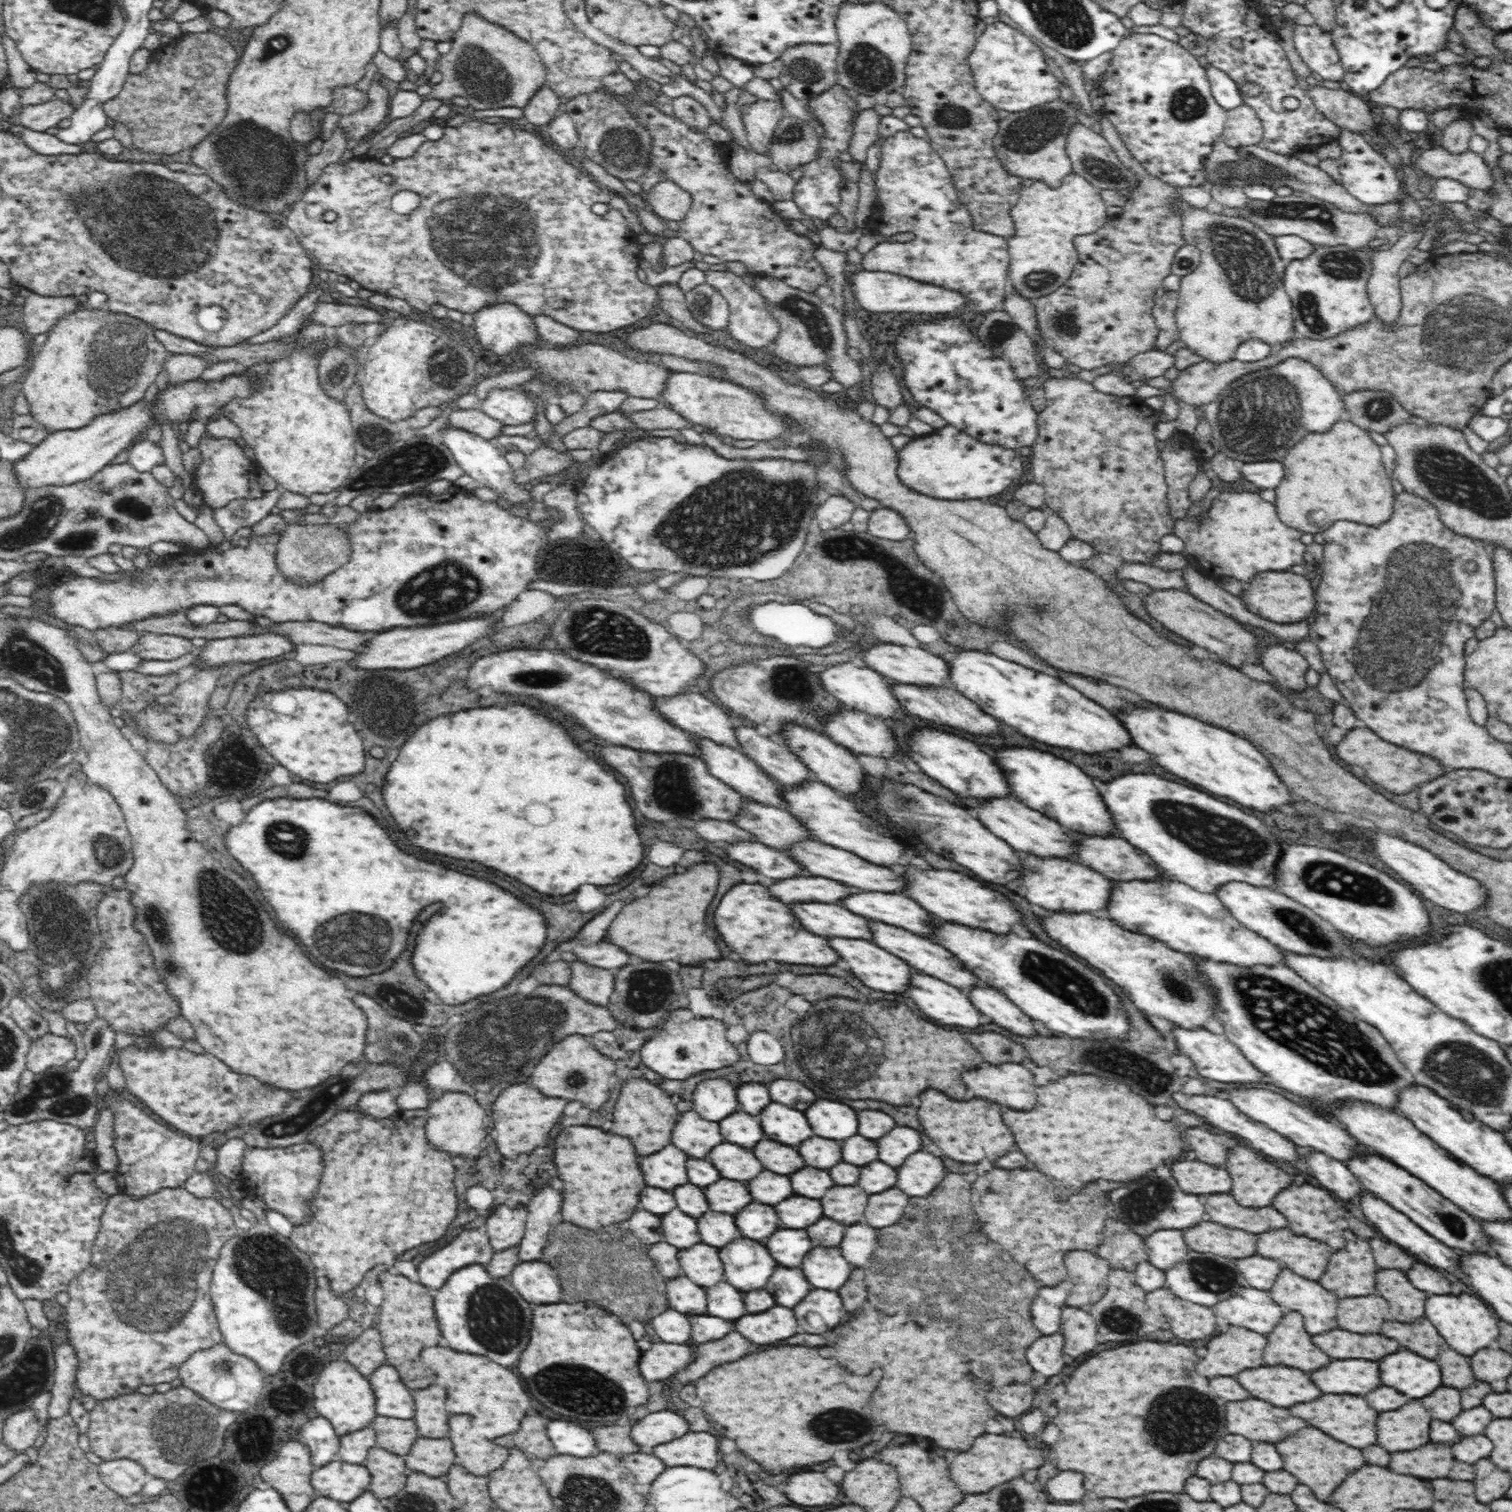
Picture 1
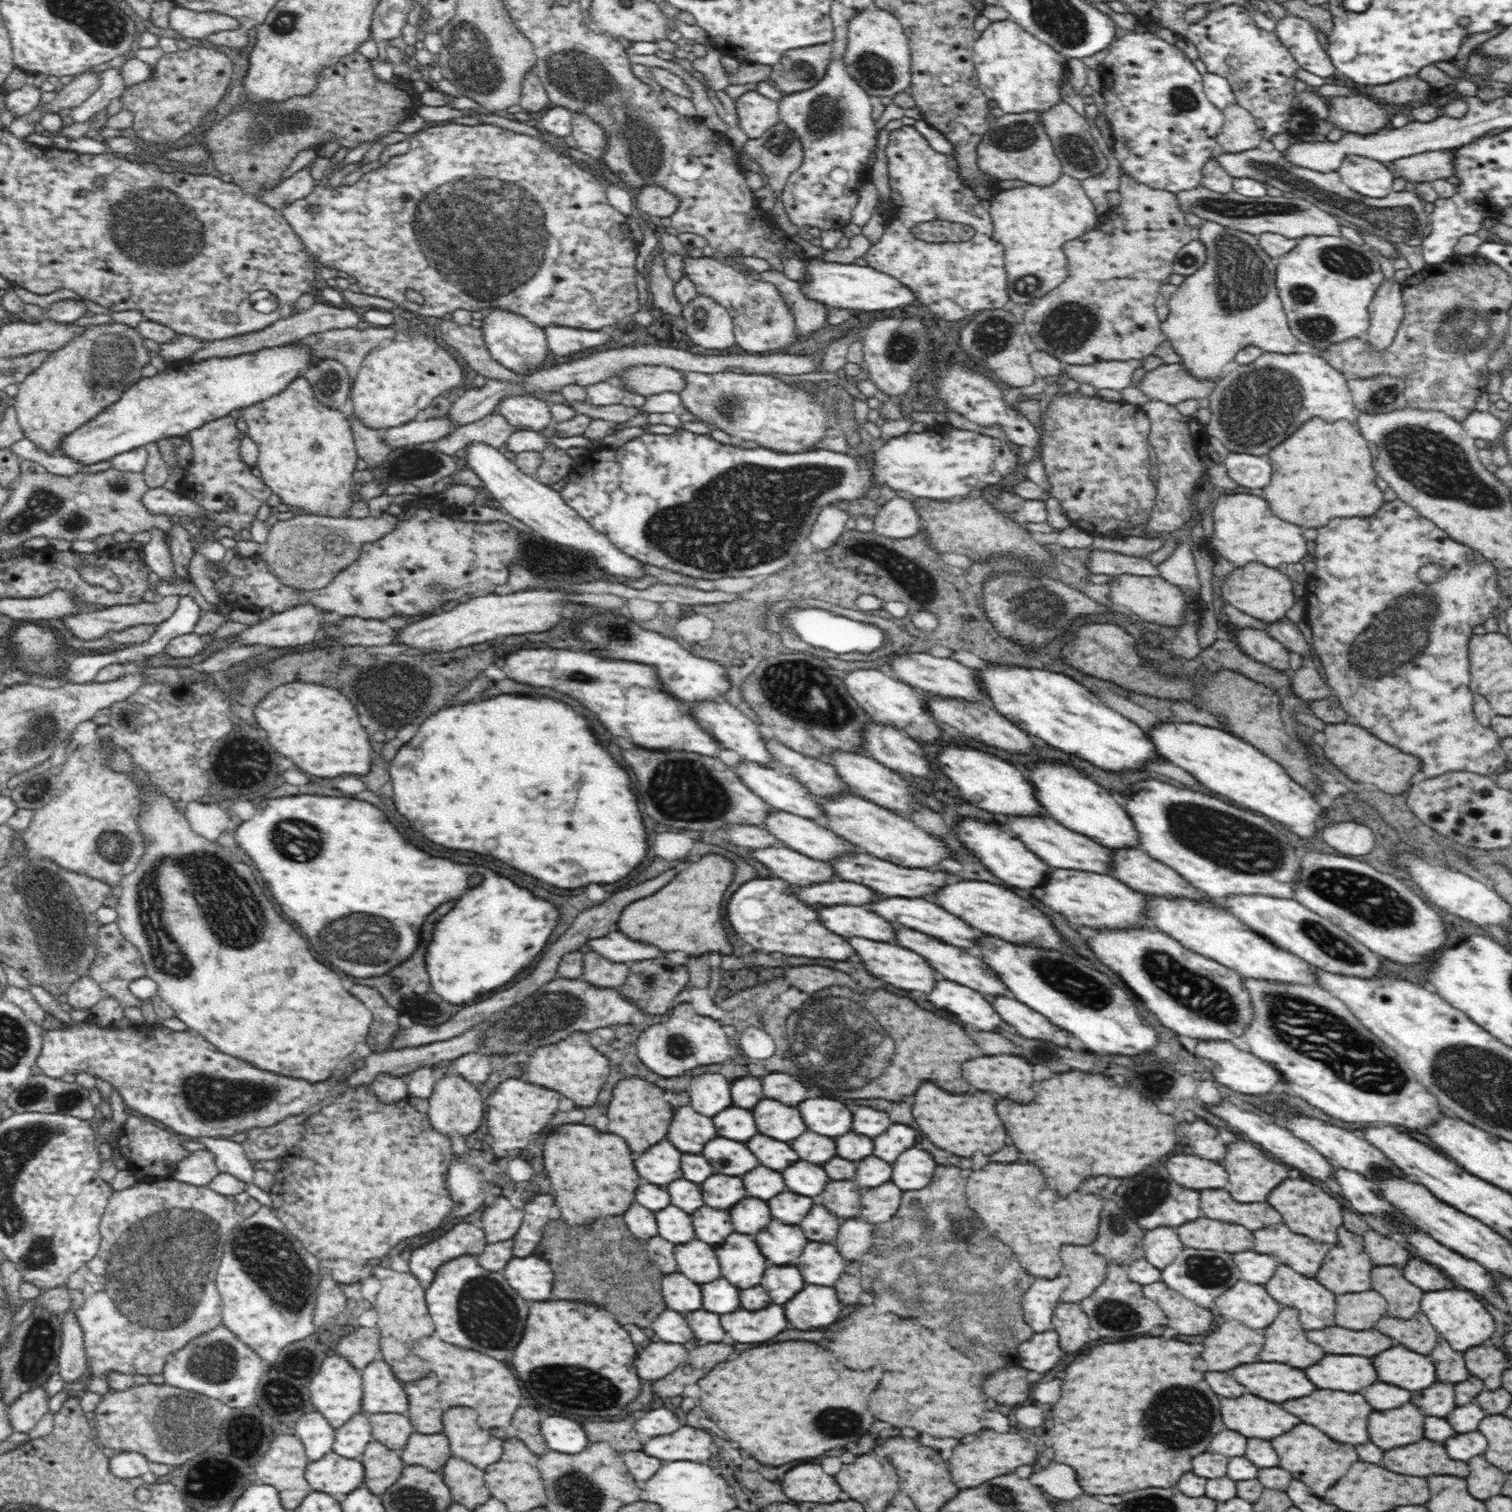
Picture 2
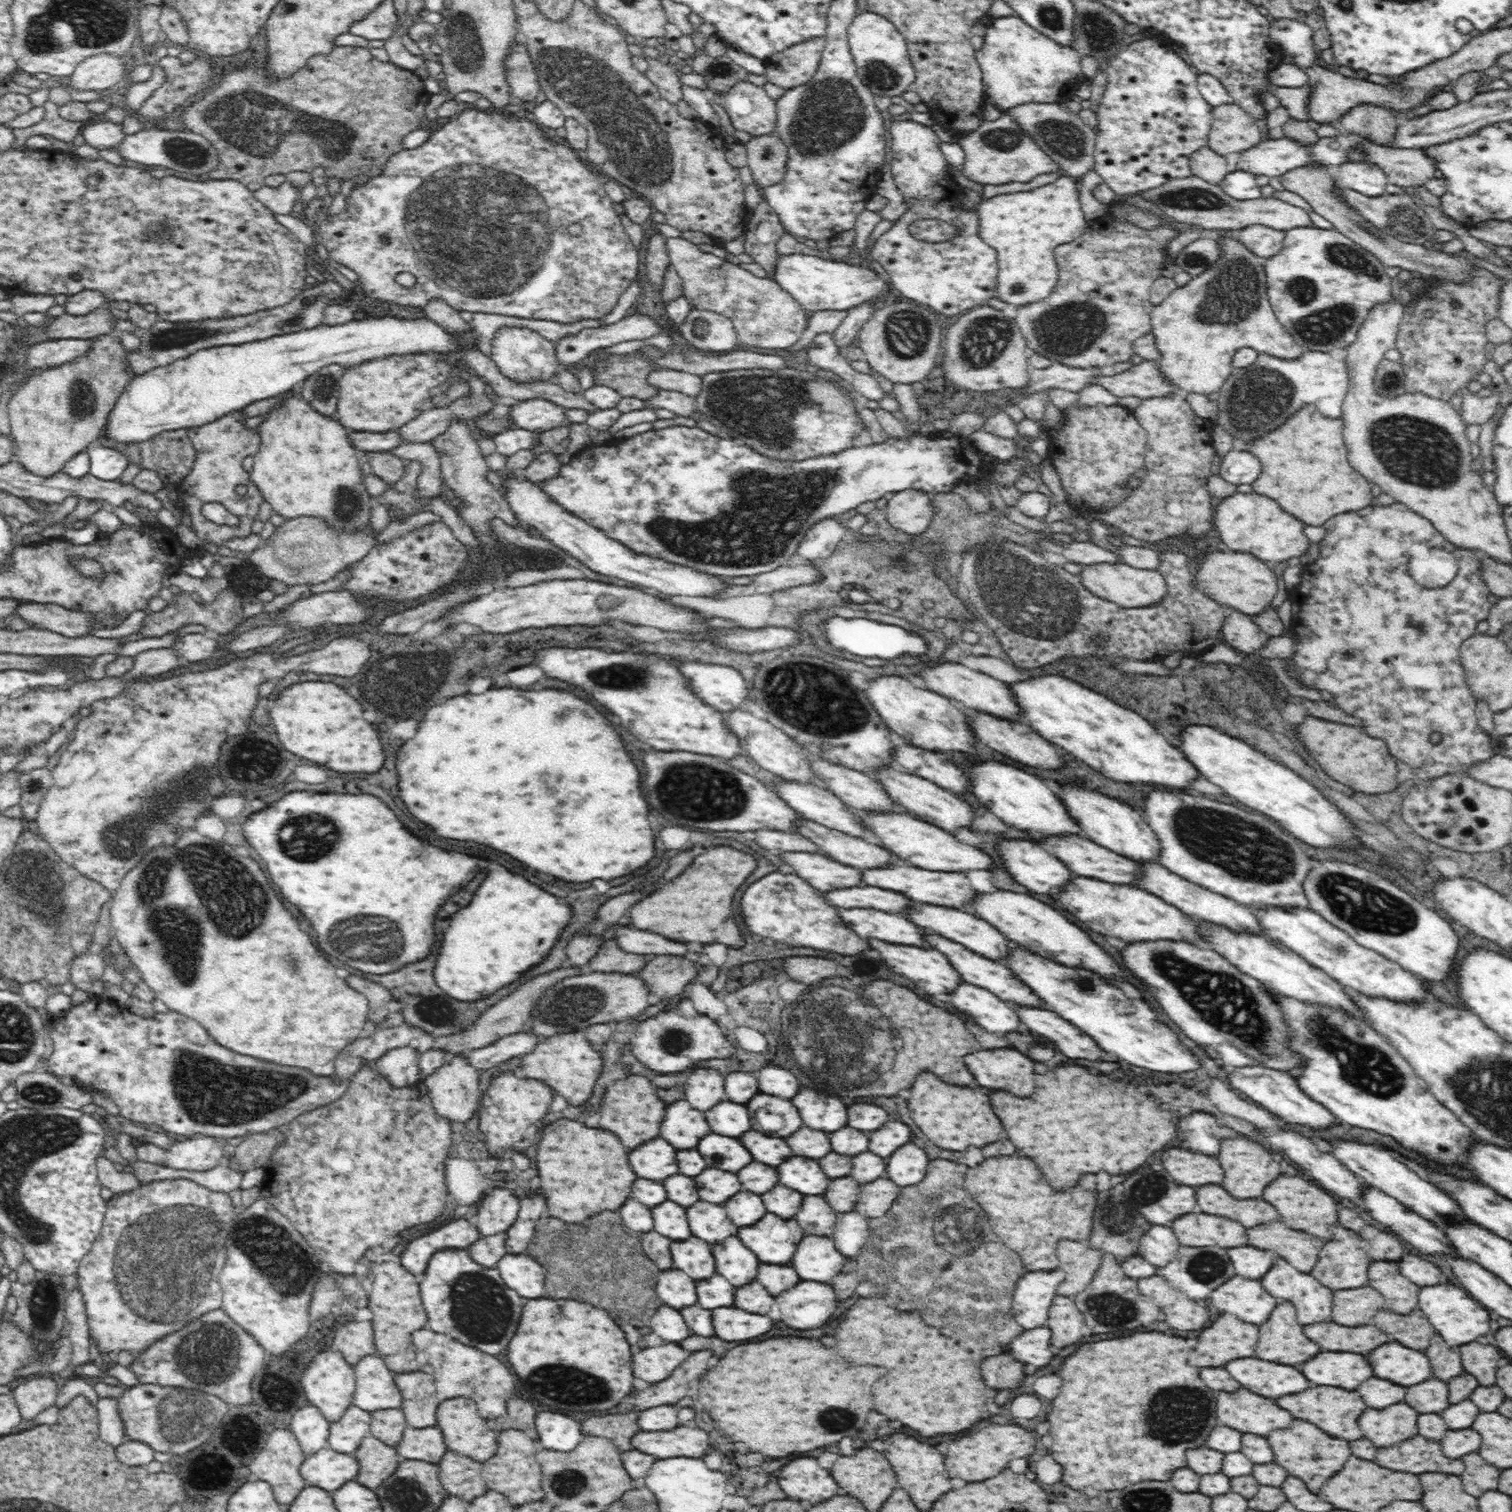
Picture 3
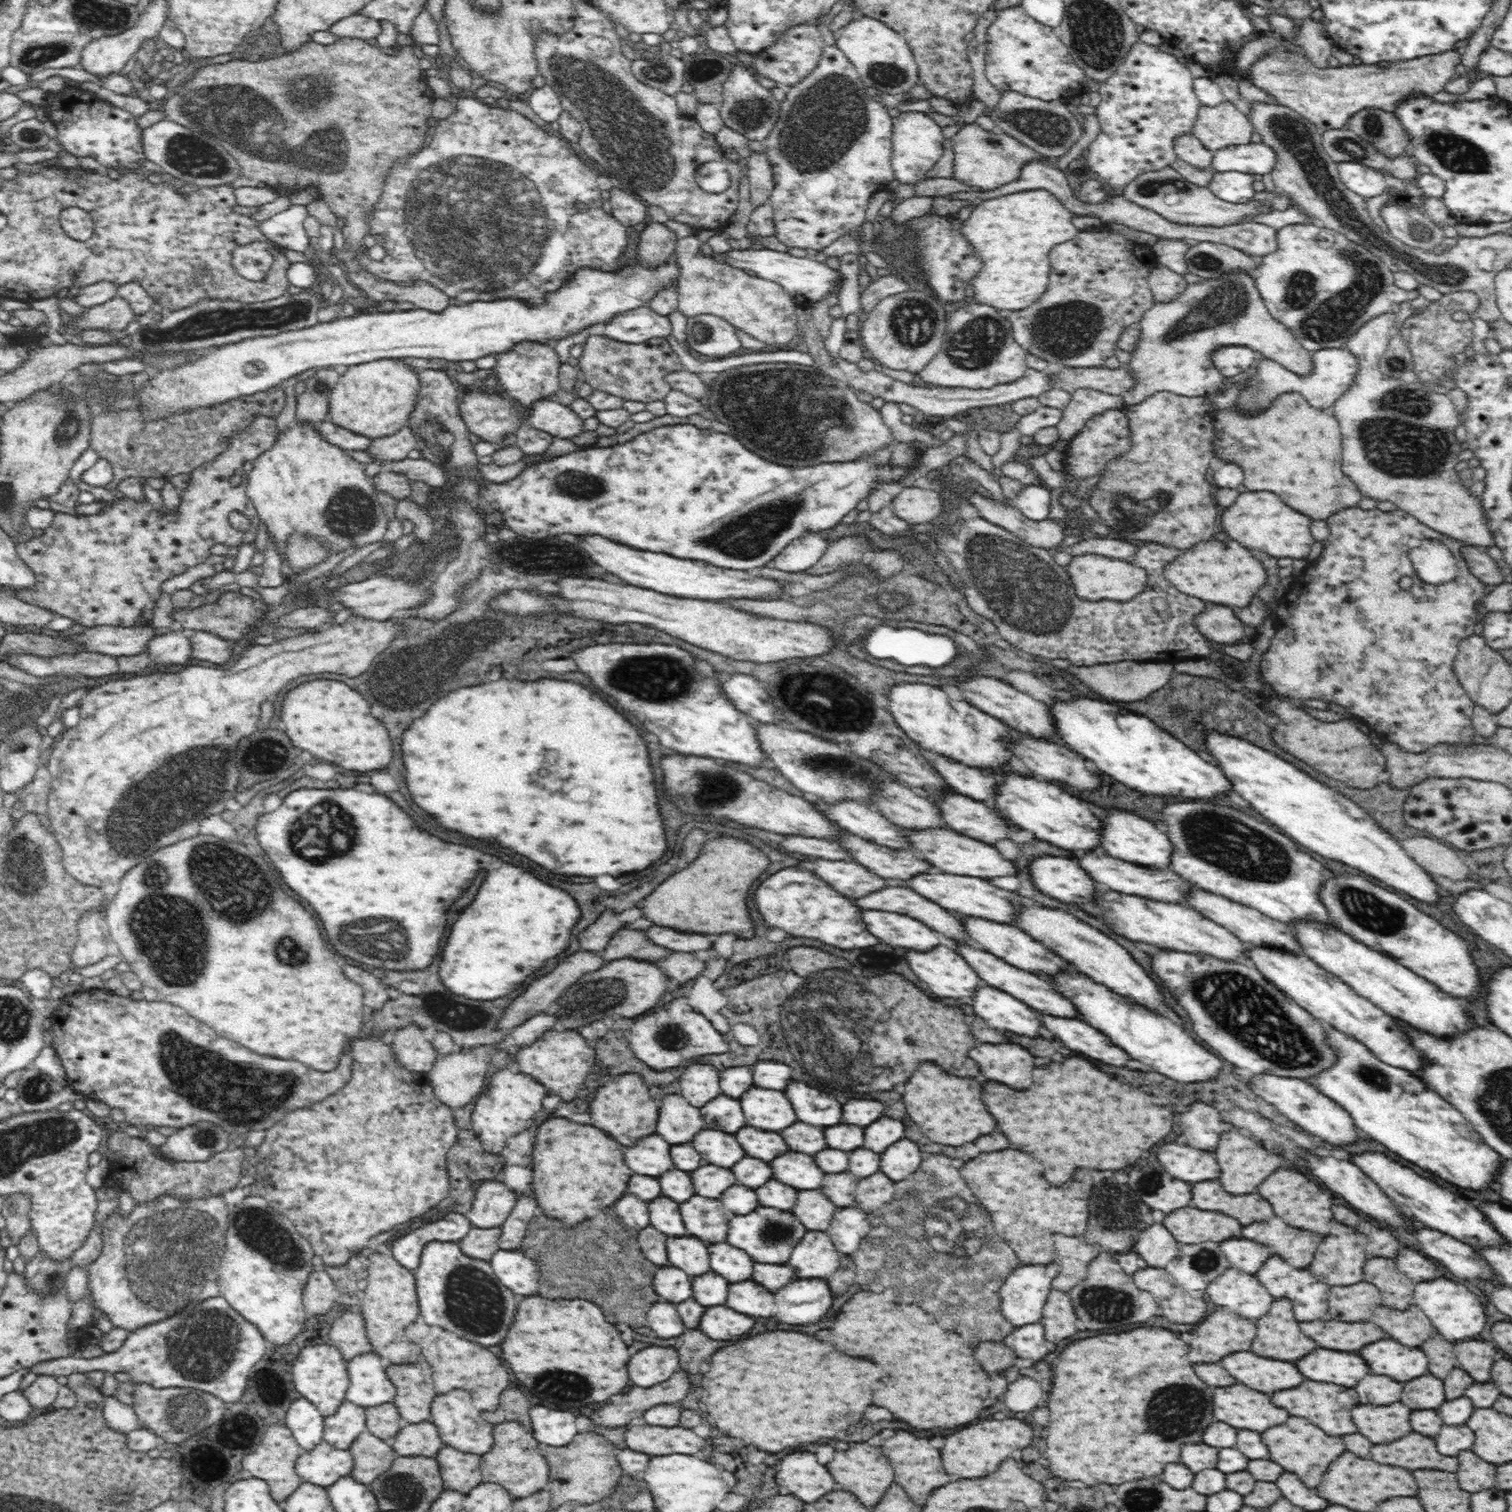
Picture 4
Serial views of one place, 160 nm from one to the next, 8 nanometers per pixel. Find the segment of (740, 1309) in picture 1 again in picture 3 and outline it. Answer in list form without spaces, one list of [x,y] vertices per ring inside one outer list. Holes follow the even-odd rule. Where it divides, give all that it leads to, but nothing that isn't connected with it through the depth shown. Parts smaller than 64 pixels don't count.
[[[716,1274],[710,1280],[698,1280],[695,1283],[698,1284],[698,1304],[702,1308],[714,1310],[734,1304],[734,1286],[726,1278]]]

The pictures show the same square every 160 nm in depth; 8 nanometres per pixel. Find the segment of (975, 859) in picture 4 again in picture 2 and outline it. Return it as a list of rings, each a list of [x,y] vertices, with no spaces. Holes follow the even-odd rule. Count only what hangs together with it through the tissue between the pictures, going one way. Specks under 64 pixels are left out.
[[[856,794],[842,795],[835,799],[818,798],[822,806],[823,825],[831,832],[844,836],[852,844],[864,848],[868,854],[874,854],[876,858],[890,860],[898,866],[906,868],[928,868],[936,866],[942,860],[952,858],[952,852],[944,846],[944,842],[938,842],[938,838],[924,832],[914,822],[906,820],[902,814],[888,808],[878,806],[875,802],[858,797]],[[890,832],[890,838],[886,842],[870,842],[870,838],[884,838]],[[928,864],[928,866],[924,866]]]

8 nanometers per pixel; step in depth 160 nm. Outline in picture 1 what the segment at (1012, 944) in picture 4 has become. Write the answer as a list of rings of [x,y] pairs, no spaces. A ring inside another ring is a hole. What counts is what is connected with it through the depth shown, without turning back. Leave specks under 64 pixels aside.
[[[862,892],[862,894],[848,896],[846,900],[842,900],[842,904],[844,908],[860,916],[866,916],[884,924],[900,926],[914,934],[926,932],[926,920],[930,920],[930,916],[926,916],[926,912],[922,912],[922,908],[914,904],[914,900],[902,894]]]

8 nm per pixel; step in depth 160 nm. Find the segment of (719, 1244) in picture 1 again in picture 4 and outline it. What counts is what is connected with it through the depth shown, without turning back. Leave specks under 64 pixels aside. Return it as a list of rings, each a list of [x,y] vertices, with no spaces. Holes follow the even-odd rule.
[[[694,1194],[679,1204],[686,1232],[702,1242],[724,1242],[728,1236],[728,1216],[721,1200]]]

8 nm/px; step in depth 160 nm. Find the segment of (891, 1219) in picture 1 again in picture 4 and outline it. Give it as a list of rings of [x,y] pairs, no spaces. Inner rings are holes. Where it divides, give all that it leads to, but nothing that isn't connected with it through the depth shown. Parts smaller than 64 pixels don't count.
[[[882,1171],[874,1172],[867,1178],[860,1179],[855,1188],[855,1205],[862,1210],[870,1210],[867,1214],[872,1214],[874,1211],[881,1211],[887,1203],[890,1203],[890,1196],[894,1194],[894,1184],[896,1182],[885,1176]]]

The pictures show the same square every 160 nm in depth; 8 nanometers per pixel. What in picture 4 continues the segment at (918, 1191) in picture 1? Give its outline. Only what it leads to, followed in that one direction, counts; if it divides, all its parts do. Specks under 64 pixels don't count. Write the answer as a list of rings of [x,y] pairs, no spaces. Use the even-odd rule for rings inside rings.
[[[900,1140],[888,1152],[880,1154],[880,1171],[896,1183],[906,1180],[920,1168],[922,1152],[910,1140]]]

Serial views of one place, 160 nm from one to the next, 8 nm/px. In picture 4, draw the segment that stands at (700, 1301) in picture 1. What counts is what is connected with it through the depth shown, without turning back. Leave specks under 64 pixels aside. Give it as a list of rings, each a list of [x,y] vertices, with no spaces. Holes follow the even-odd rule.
[[[658,1267],[658,1272],[654,1272],[652,1283],[654,1283],[654,1292],[660,1300],[678,1304],[692,1298],[690,1276],[680,1268]]]

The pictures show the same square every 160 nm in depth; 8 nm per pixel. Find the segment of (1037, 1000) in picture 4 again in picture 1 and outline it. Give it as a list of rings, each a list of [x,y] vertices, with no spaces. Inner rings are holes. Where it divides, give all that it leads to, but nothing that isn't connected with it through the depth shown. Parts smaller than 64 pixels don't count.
[[[870,922],[870,930],[874,934],[874,944],[878,944],[880,948],[896,954],[898,958],[902,960],[908,960],[912,968],[924,972],[924,974],[930,974],[934,978],[940,978],[956,988],[976,988],[978,984],[974,984],[973,972],[962,972],[962,968],[958,968],[958,960],[950,960],[950,952],[942,952],[942,948],[938,948],[938,944],[934,944],[932,940],[926,940],[926,938],[920,938],[904,928],[896,928],[896,926],[890,926],[890,924],[880,924],[880,922]]]

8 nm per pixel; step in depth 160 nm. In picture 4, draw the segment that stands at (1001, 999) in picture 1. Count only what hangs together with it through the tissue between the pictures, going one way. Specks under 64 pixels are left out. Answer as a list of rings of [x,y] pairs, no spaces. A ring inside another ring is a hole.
[[[1042,1016],[1044,1026],[1070,1050],[1084,1054],[1088,1058],[1102,1060],[1104,1064],[1112,1066],[1124,1066],[1130,1056],[1122,1056],[1102,1032],[1094,1032],[1088,1024],[1082,1024],[1080,1020],[1070,1020],[1070,1018],[1056,1018],[1056,1016]]]

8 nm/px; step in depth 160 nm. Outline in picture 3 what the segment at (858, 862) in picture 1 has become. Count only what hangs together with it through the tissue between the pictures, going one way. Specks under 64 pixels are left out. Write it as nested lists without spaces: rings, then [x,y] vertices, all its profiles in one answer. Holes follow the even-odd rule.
[[[888,866],[878,870],[862,870],[862,882],[868,886],[878,886],[894,892],[902,892],[910,900],[926,902],[926,904],[942,904],[948,908],[962,908],[962,900],[970,896],[970,892],[976,892],[970,886],[970,880],[960,872],[926,872],[922,868],[910,868],[910,866]]]

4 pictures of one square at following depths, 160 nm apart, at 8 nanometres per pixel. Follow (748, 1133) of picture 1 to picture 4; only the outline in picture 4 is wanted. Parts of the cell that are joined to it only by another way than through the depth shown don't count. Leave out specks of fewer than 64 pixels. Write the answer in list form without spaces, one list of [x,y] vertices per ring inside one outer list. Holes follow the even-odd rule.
[[[718,1096],[706,1108],[700,1108],[702,1116],[706,1116],[706,1124],[710,1128],[718,1128],[724,1132],[738,1132],[744,1122],[744,1114],[740,1108],[740,1102],[728,1096]]]

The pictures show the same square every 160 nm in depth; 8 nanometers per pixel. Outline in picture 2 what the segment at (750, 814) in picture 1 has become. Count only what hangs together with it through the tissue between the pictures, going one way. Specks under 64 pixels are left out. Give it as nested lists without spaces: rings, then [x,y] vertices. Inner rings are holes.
[[[772,811],[765,818],[765,826],[762,827],[765,827],[767,832],[774,834],[774,838],[782,840],[784,846],[790,846],[792,850],[798,850],[798,852],[818,858],[818,860],[826,860],[826,856],[834,856],[834,852],[854,852],[854,848],[842,848],[842,844],[838,844],[838,840],[834,840],[839,835],[831,832],[823,823],[790,812]]]

